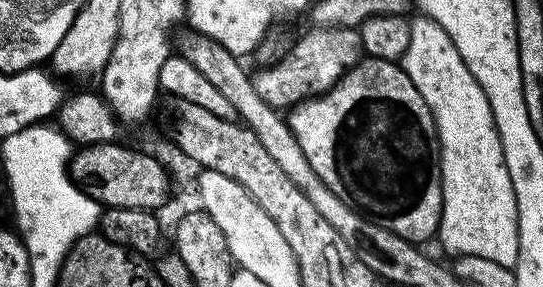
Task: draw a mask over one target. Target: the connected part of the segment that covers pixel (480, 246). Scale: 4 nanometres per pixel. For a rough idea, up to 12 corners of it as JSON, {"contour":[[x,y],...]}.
{"contour":[[411,22],[401,65],[435,118],[438,241],[519,261],[489,100],[446,32]]}

